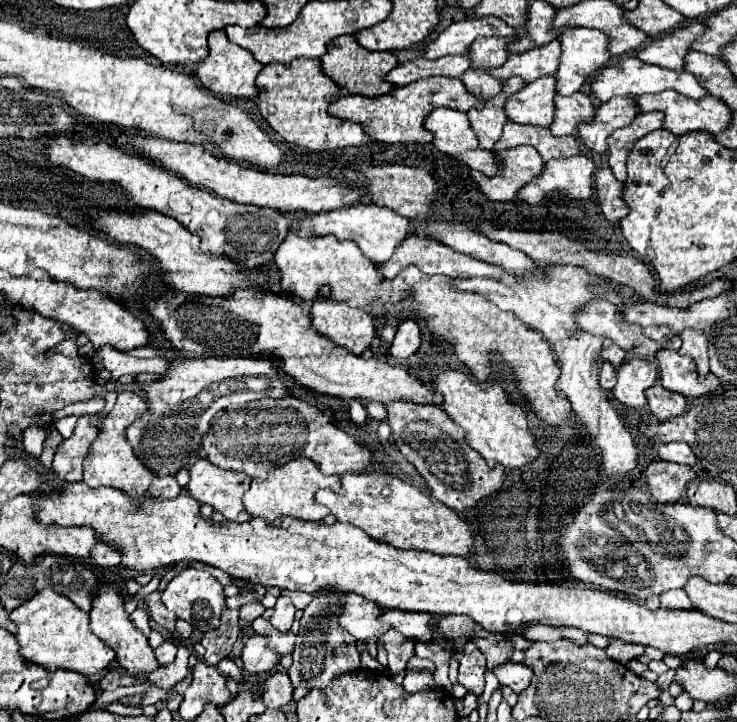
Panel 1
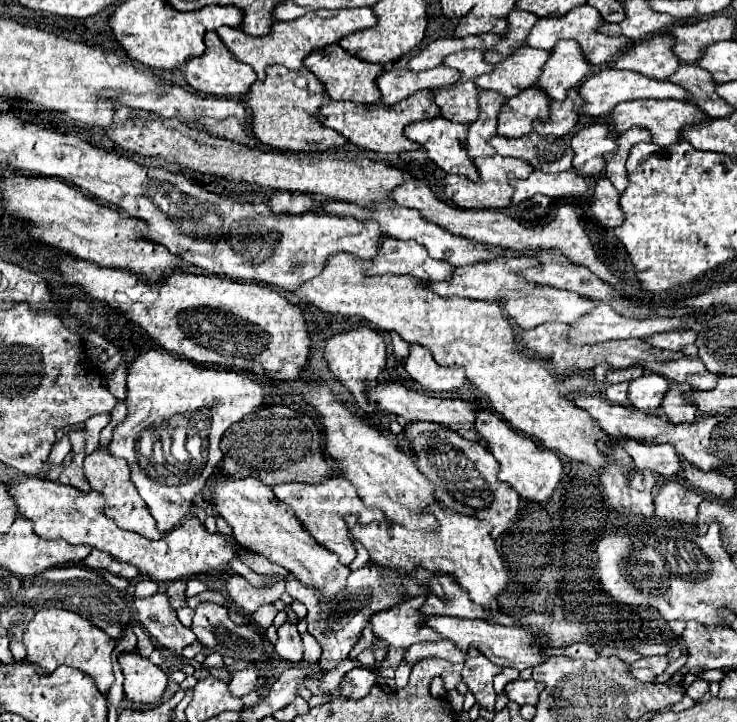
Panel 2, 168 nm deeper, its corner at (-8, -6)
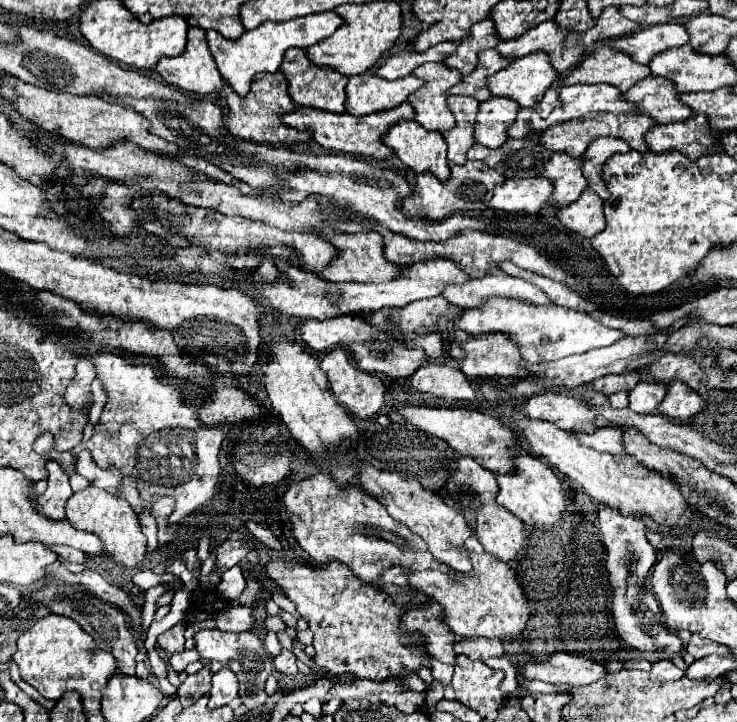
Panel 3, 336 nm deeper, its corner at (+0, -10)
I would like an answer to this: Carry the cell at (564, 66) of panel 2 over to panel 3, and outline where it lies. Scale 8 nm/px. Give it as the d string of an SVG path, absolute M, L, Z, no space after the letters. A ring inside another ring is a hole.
M537 52L509 62L507 68L487 78L491 96L511 98L521 108L533 108L555 82L557 72L551 68L547 54Z

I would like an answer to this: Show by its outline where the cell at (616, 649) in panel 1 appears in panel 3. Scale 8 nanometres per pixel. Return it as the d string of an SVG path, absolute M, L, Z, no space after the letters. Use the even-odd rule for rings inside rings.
M661 660L661 662L655 662L653 664L653 670L651 670L651 678L653 680L677 680L677 678L683 678L685 672L679 670L673 662L669 660Z

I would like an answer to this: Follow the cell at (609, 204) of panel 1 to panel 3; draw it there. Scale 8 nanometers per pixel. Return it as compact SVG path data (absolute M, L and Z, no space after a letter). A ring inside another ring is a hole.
M585 190L579 200L573 204L561 208L557 212L559 222L569 232L581 234L585 238L593 238L605 228L605 216L603 216L603 200L599 200L597 194L591 190Z

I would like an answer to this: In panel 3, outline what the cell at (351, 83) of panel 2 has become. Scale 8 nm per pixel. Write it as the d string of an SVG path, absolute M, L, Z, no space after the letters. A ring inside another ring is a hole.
M303 48L287 50L279 70L285 74L285 78L289 82L289 94L291 94L291 100L295 104L311 106L311 108L327 110L327 112L345 112L345 84L347 84L347 76L343 76L343 74L331 70L331 68L317 68L315 64L311 64L307 60Z

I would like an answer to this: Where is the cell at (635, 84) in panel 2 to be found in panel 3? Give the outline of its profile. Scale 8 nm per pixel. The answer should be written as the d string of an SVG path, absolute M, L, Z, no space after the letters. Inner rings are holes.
M609 84L565 86L565 88L561 88L559 100L561 100L561 106L555 108L547 118L541 118L537 112L533 112L533 116L529 120L529 128L535 132L543 132L547 126L585 118L591 112L627 114L635 108L631 102L623 100L621 90L615 90Z

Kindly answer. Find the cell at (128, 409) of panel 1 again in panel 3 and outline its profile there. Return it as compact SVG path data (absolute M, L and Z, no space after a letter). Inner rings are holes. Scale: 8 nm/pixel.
M89 486L87 490L73 494L65 508L67 508L67 520L71 522L71 526L75 526L77 530L97 534L103 542L103 550L107 550L107 556L111 556L119 566L135 568L143 560L147 540L141 532L137 514L125 500L115 498L109 492L99 490L95 486Z

